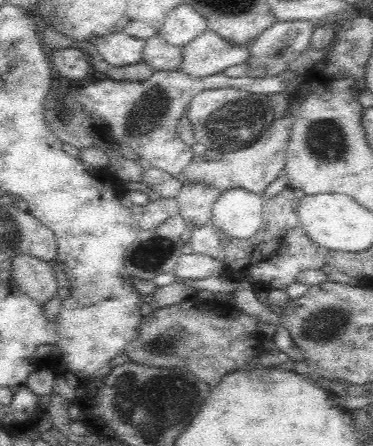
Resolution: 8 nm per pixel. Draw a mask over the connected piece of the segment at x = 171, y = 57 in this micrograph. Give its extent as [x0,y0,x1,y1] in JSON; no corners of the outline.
[142,34,182,71]

